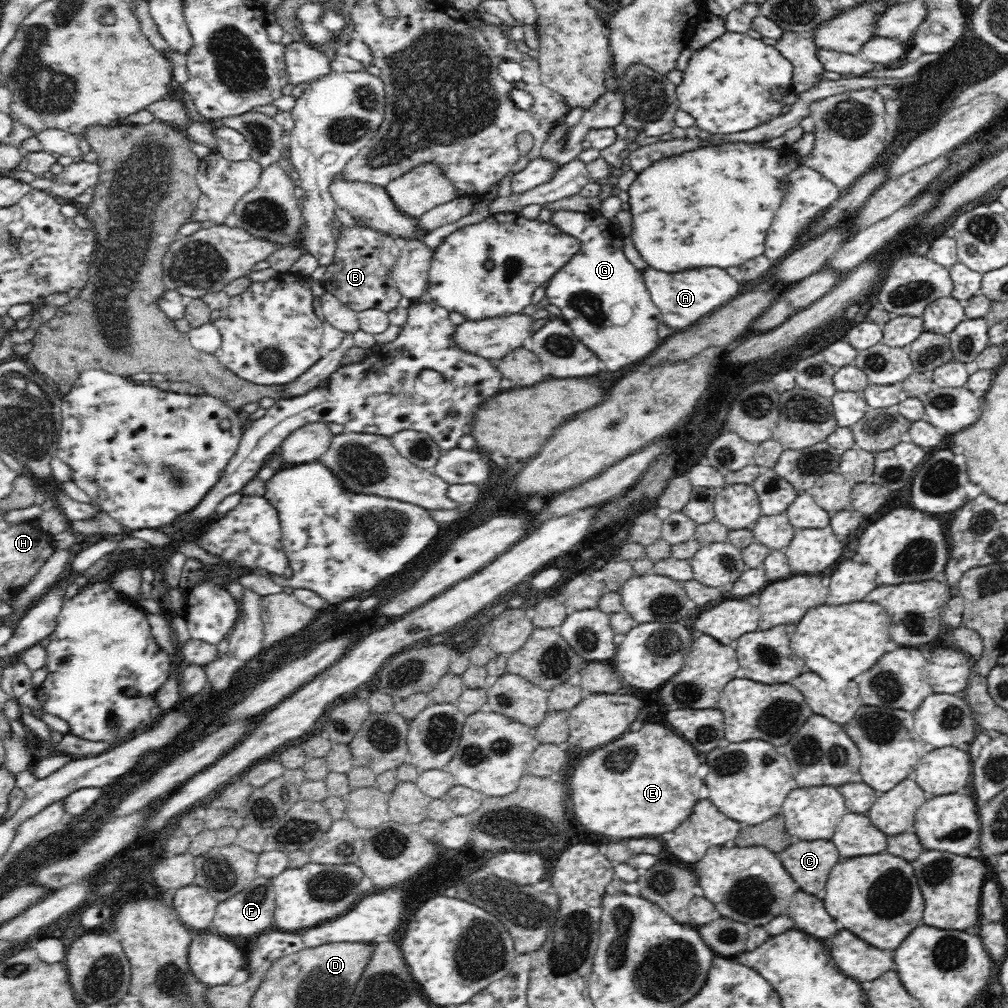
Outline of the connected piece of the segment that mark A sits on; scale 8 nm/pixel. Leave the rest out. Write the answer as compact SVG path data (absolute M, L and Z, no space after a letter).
M646 268L643 274L645 285L651 294L651 299L658 306L662 324L684 330L697 323L702 316L718 310L726 302L734 300L740 294L740 277L732 278L726 270L690 269L680 274L660 274L654 269Z

